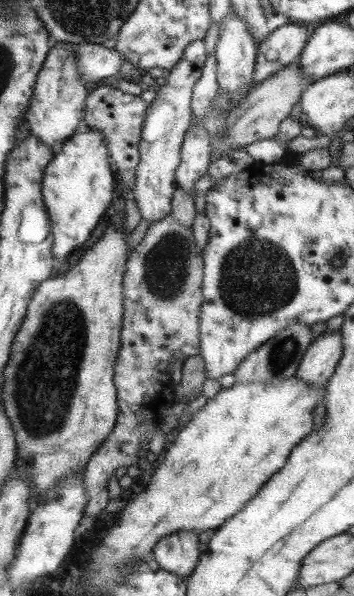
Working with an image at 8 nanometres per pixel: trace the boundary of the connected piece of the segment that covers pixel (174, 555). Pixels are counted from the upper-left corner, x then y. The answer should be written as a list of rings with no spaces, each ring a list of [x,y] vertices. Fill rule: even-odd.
[[[179,531],[161,537],[151,549],[153,561],[159,569],[186,580],[201,555],[197,549],[197,536],[193,531]]]

